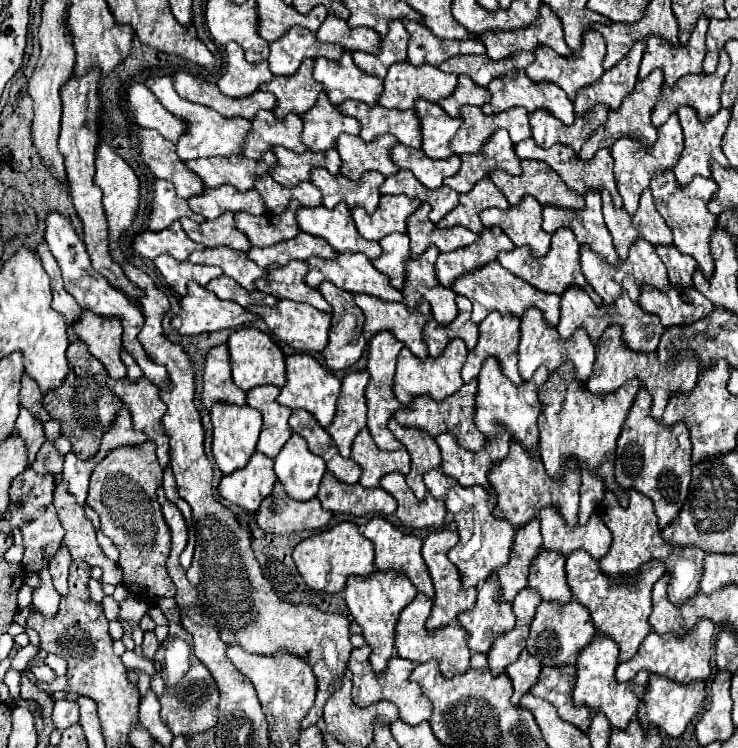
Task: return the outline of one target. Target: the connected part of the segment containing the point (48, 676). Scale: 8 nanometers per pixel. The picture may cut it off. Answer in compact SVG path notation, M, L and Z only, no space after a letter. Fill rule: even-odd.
M40 661L40 663L32 665L32 667L30 667L30 671L34 673L34 677L36 677L38 681L50 682L57 677L52 669L50 669L50 667L44 663L44 661Z

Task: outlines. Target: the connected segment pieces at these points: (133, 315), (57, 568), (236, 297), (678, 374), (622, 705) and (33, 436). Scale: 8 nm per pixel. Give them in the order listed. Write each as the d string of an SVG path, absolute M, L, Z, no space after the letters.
M52 211L46 219L48 227L46 227L46 243L54 255L54 259L58 261L60 269L62 269L62 279L64 279L64 289L76 299L76 303L86 309L86 311L92 311L94 315L100 315L100 317L116 317L122 321L122 327L124 327L124 335L122 335L122 347L136 359L138 367L144 371L144 377L148 377L148 381L152 381L158 389L168 389L170 387L170 379L168 379L168 371L164 365L160 363L154 363L152 359L148 359L144 347L140 345L138 341L138 333L142 331L142 325L144 325L144 315L142 311L132 305L124 293L120 293L118 289L114 289L100 273L96 273L90 265L90 259L88 259L88 253L86 253L86 247L82 243L82 239L76 235L74 227L70 225L70 221L62 215L58 215L56 211Z
M60 547L56 557L50 561L50 575L52 575L52 583L56 587L56 591L60 595L66 595L68 593L68 569L70 569L70 563L72 563L72 557L68 555L68 549L66 547Z
M220 275L218 279L212 279L212 283L206 285L208 291L212 291L216 297L220 299L228 299L228 301L236 301L240 303L242 307L248 307L252 305L252 297L248 291L244 291L234 279L228 279L226 275Z
M612 325L612 327L606 327L604 335L596 343L596 363L592 369L592 379L588 379L586 387L594 395L604 395L604 393L616 391L628 379L638 377L640 383L650 391L650 395L654 399L652 417L660 419L670 395L676 391L682 391L682 393L692 391L696 381L698 381L698 373L700 373L700 363L696 359L696 353L686 351L686 353L676 355L676 361L672 361L672 363L658 363L656 355L644 355L644 353L628 349L626 343L622 341L620 325Z
M596 633L594 639L588 643L588 647L584 647L578 653L578 661L576 661L576 683L572 689L572 699L576 705L586 705L592 711L602 711L608 721L618 727L618 729L626 729L628 723L632 721L632 717L638 711L642 693L646 689L646 681L648 681L648 671L638 671L634 679L630 679L628 683L618 683L614 677L618 665L618 647L616 643L606 637L604 633Z
M26 409L20 411L18 419L16 419L16 433L24 439L26 443L28 453L29 466L33 463L38 453L38 449L42 447L42 443L46 441L44 437L44 429L42 429L42 423Z

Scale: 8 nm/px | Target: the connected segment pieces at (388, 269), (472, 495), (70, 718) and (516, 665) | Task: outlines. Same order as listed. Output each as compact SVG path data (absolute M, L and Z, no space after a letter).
M392 233L386 235L384 239L378 241L382 247L382 255L380 259L372 259L372 265L390 277L392 287L402 289L406 271L404 271L404 263L410 259L410 247L408 247L408 235L404 233Z
M432 469L424 473L424 483L428 491L446 503L446 509L454 513L456 529L458 529L458 543L448 551L448 559L460 569L464 589L480 587L492 571L498 571L502 565L508 563L510 547L514 541L514 527L512 523L504 523L492 515L492 507L496 507L496 493L484 487L462 487L456 479L448 479L440 469Z
M56 701L54 705L54 727L64 731L70 725L78 723L78 703L76 701Z
M524 649L520 659L508 665L506 673L508 673L508 677L512 679L512 685L514 685L512 703L518 703L520 697L524 693L528 693L530 687L534 685L534 681L538 679L538 675L540 675L540 661Z

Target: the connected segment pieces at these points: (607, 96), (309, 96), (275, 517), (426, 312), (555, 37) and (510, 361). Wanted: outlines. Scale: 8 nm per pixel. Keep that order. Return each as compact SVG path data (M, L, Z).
M640 39L632 45L632 51L624 55L620 63L616 63L612 69L604 71L600 77L600 83L592 83L592 87L584 87L584 91L576 91L574 111L576 115L586 115L594 105L606 103L610 109L618 109L622 105L622 99L632 93L632 87L638 79L638 67L642 61L646 49L646 41Z
M304 59L300 69L290 77L274 77L270 83L260 85L262 91L270 91L276 95L276 109L272 111L278 119L284 119L288 113L302 115L314 103L322 85L312 79L314 59Z
M276 481L272 495L268 495L260 509L256 511L256 523L264 533L292 533L292 531L302 531L302 529L318 529L328 525L332 513L324 511L318 499L310 499L310 501L296 501L292 499L286 491L284 485L280 481Z
M352 293L352 297L366 317L364 333L374 335L378 331L388 329L416 357L420 357L420 359L428 357L428 349L426 349L426 343L422 339L424 323L432 315L428 303L424 303L416 311L410 311L404 303L384 303L382 299L376 299L372 295Z
M540 5L540 15L536 23L522 27L520 31L484 31L480 37L486 45L486 55L500 61L516 51L534 51L538 45L552 47L560 55L570 55L570 47L564 43L560 19L552 13L548 5Z
M490 311L488 317L482 319L482 323L478 325L478 343L472 351L468 351L466 355L466 363L462 367L462 379L464 383L472 381L478 377L480 369L482 369L482 363L486 357L496 357L500 361L500 367L502 367L502 373L514 383L514 385L520 385L522 379L520 379L520 373L518 373L518 341L520 341L520 317L514 317L514 315L500 315L498 311Z

